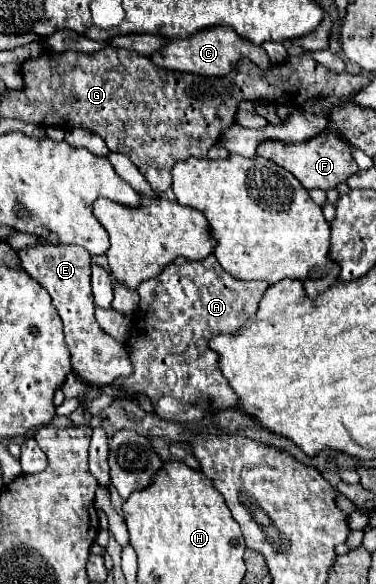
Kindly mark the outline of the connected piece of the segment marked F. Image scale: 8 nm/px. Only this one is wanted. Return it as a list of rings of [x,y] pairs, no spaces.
[[[325,129],[319,137],[313,137],[311,141],[303,141],[303,143],[277,143],[277,141],[265,141],[263,145],[259,145],[257,155],[281,165],[283,169],[287,169],[289,173],[293,173],[307,191],[311,189],[335,189],[339,183],[345,183],[351,175],[355,175],[359,171],[353,155],[351,155],[351,147],[341,139],[341,135],[333,129]]]

